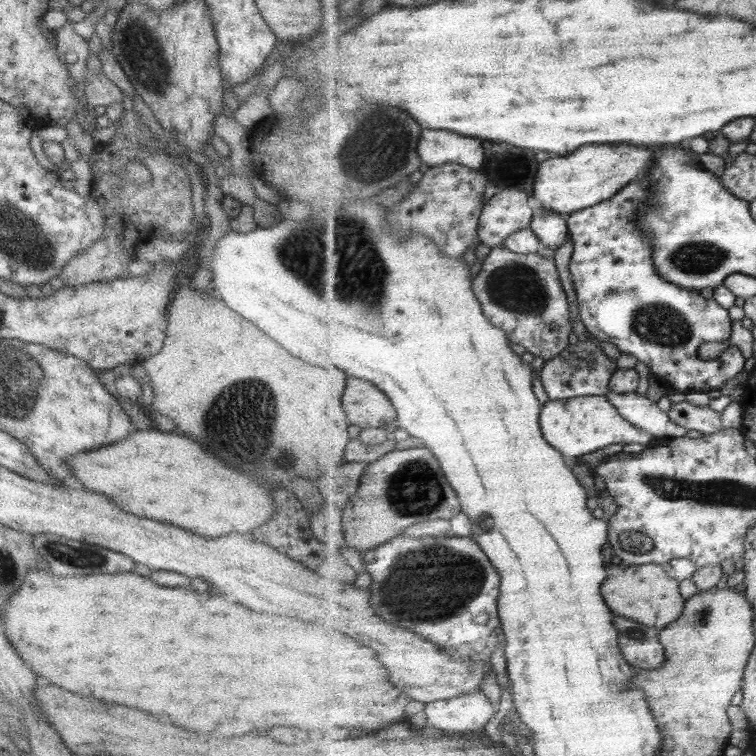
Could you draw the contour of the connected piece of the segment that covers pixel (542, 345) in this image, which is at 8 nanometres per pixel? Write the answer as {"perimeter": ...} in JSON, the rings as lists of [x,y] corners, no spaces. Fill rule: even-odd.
{"perimeter":[[[506,245],[496,246],[474,280],[474,291],[481,298],[490,321],[506,330],[510,341],[523,345],[535,356],[544,358],[545,362],[572,346],[570,334],[574,326],[570,300],[554,260],[538,253],[518,254]]]}

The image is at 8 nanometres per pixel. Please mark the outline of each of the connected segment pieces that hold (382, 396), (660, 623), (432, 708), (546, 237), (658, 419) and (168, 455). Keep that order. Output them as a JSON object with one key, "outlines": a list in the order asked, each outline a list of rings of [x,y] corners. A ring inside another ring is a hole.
{"outlines":[[[[350,378],[342,401],[355,431],[398,423],[397,406],[384,390],[372,382]]],[[[656,564],[632,565],[618,574],[620,576],[610,576],[602,588],[606,603],[616,615],[632,618],[662,631],[686,611],[688,601],[682,596],[680,580],[676,580],[664,567]]],[[[483,690],[450,700],[438,700],[427,704],[425,708],[429,727],[434,726],[448,734],[483,730],[497,712],[498,707],[494,706]]],[[[537,205],[531,226],[542,242],[554,250],[568,240],[567,234],[571,234],[569,220],[562,218],[560,213],[540,205]]],[[[614,391],[606,395],[618,407],[618,410],[634,423],[634,426],[654,434],[657,442],[661,438],[673,440],[688,434],[689,428],[677,424],[669,412],[664,412],[658,403],[648,398],[647,395],[638,392],[620,394]]],[[[136,432],[112,446],[74,454],[68,465],[78,485],[94,493],[108,494],[122,511],[178,526],[205,538],[250,533],[274,514],[270,488],[228,468],[196,440],[170,432]]]]}

